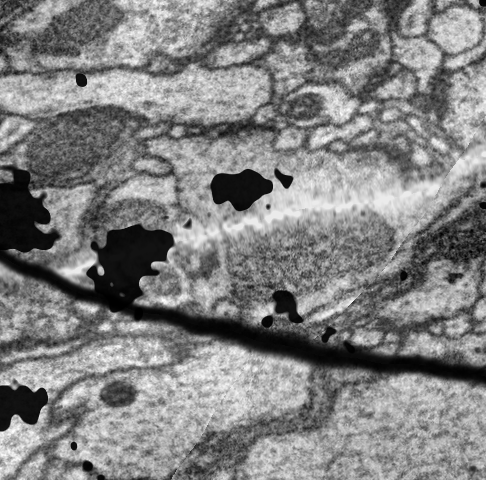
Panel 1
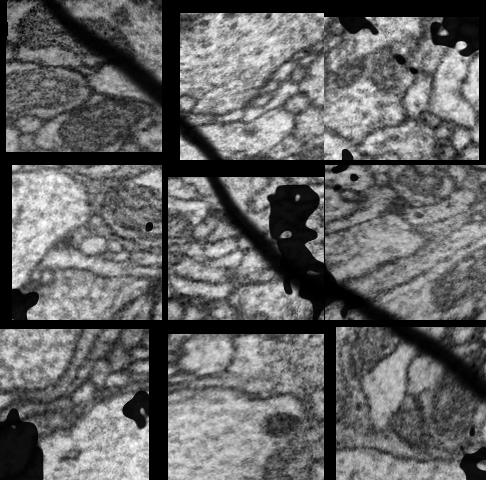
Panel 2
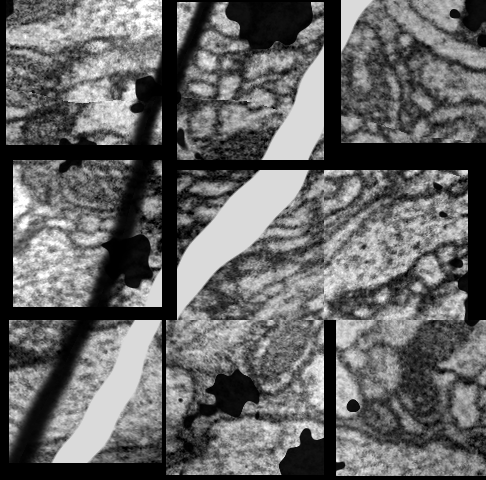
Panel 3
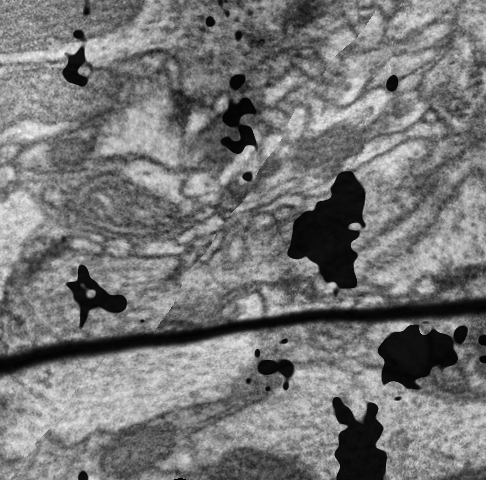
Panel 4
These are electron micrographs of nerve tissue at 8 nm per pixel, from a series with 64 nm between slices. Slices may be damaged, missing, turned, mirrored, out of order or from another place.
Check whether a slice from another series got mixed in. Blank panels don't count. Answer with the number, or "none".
none

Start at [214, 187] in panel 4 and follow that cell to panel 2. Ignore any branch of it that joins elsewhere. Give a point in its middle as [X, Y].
[179, 190]

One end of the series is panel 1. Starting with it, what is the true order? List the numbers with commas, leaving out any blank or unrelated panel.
1, 2, 3, 4

